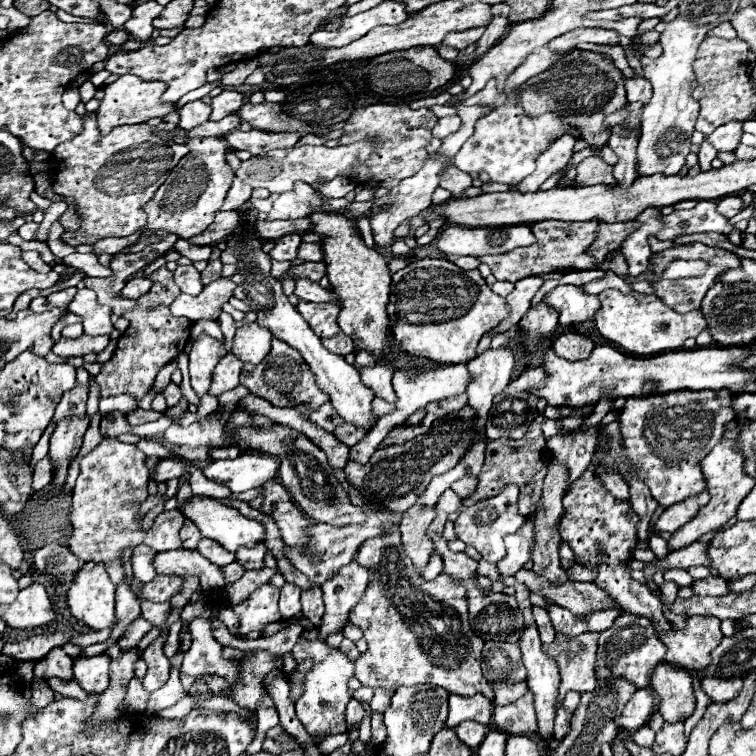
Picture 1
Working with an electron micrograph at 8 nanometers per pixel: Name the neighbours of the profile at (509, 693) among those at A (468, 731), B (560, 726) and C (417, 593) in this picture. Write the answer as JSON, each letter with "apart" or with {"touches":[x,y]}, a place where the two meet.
{"A":"apart","B":"apart","C":{"touches":[492,691]}}

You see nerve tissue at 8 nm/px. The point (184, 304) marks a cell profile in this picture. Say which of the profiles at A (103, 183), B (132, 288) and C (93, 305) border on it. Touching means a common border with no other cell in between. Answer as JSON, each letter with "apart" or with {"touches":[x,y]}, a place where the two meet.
{"A":"apart","B":"apart","C":"apart"}

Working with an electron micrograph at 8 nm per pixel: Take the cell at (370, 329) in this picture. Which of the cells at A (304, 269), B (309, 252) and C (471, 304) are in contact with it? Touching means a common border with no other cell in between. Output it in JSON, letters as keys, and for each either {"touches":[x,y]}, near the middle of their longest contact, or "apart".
{"A":{"touches":[325,268]},"B":{"touches":[322,250]},"C":{"touches":[386,307]}}

